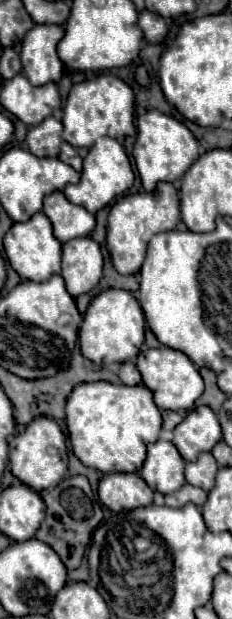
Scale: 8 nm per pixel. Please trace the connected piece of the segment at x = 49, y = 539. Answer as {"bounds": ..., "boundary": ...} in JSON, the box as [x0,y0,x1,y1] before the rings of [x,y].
{"bounds":[35,488,101,570],"boundary":[[[59,488],[43,490],[43,500],[47,502],[47,518],[45,526],[41,526],[35,534],[35,538],[47,542],[63,560],[63,564],[73,570],[81,564],[81,558],[85,554],[85,548],[91,540],[91,532],[99,524],[101,516],[99,512],[93,514],[87,520],[73,520],[67,510],[61,506]]]}

